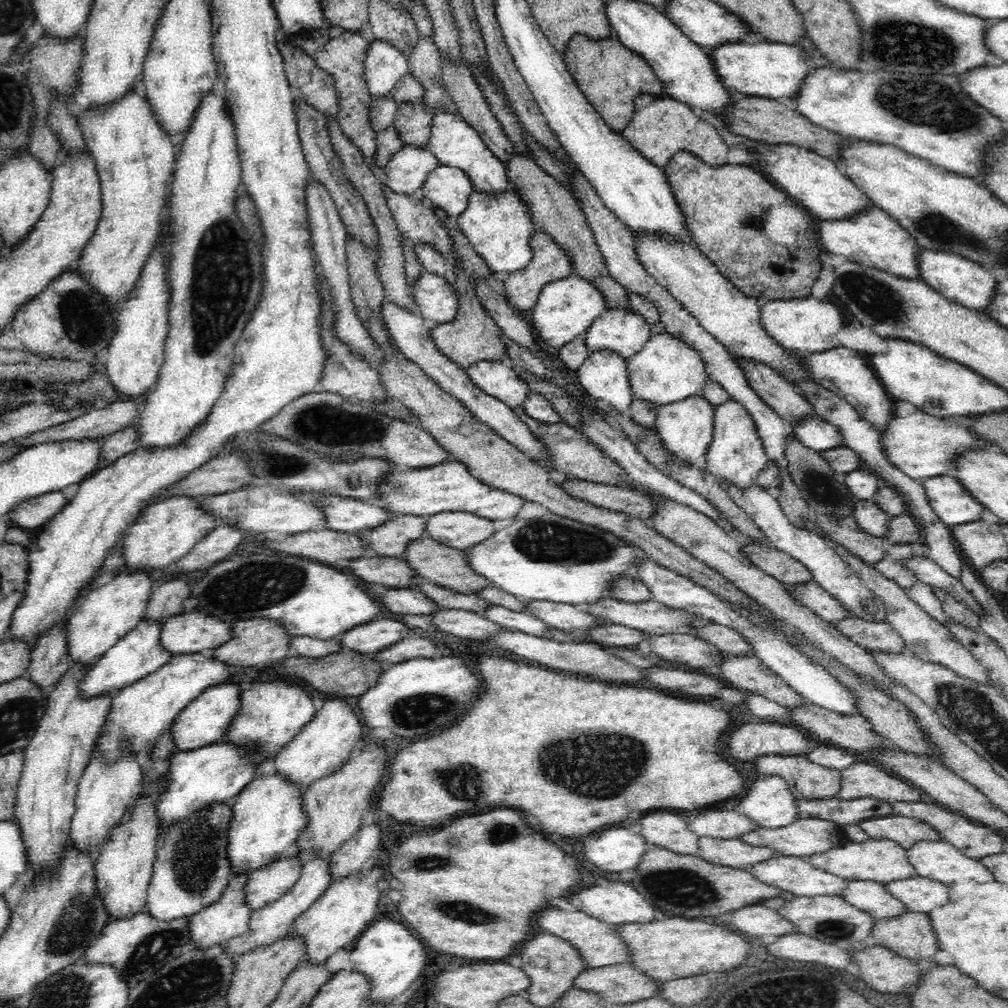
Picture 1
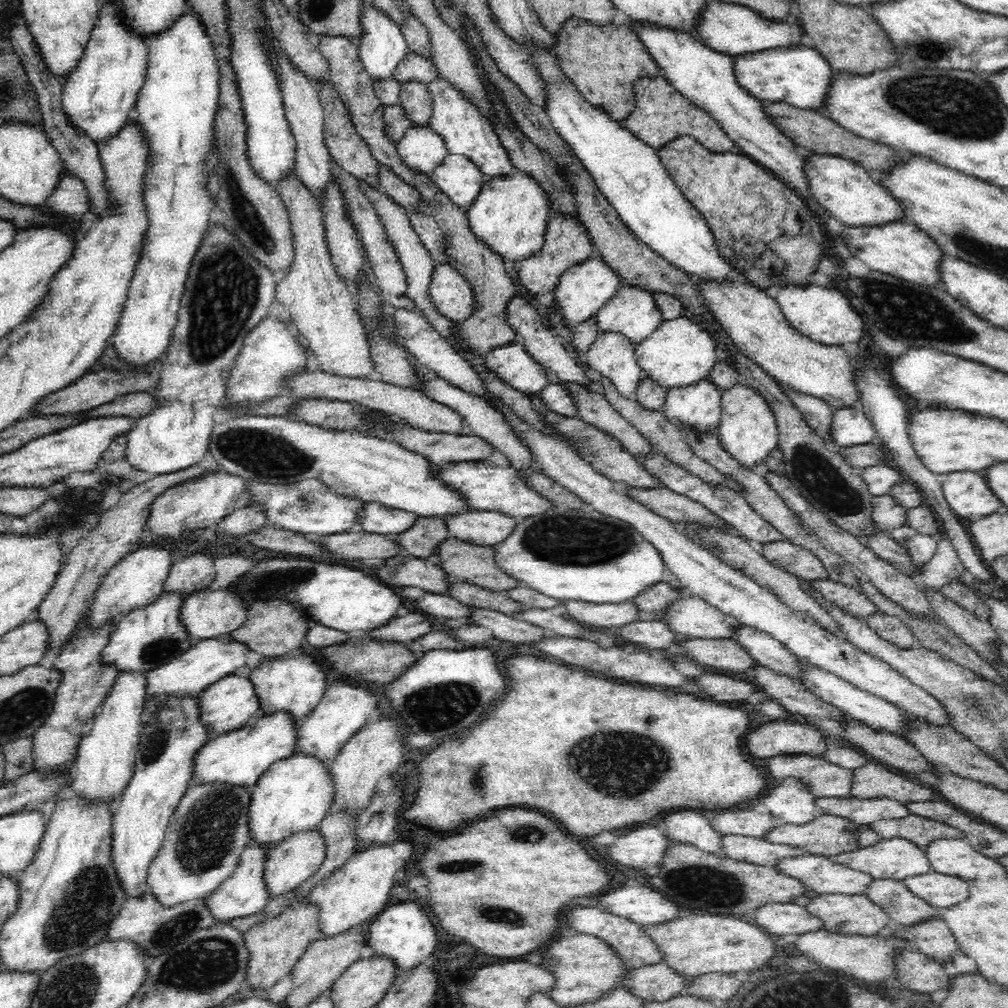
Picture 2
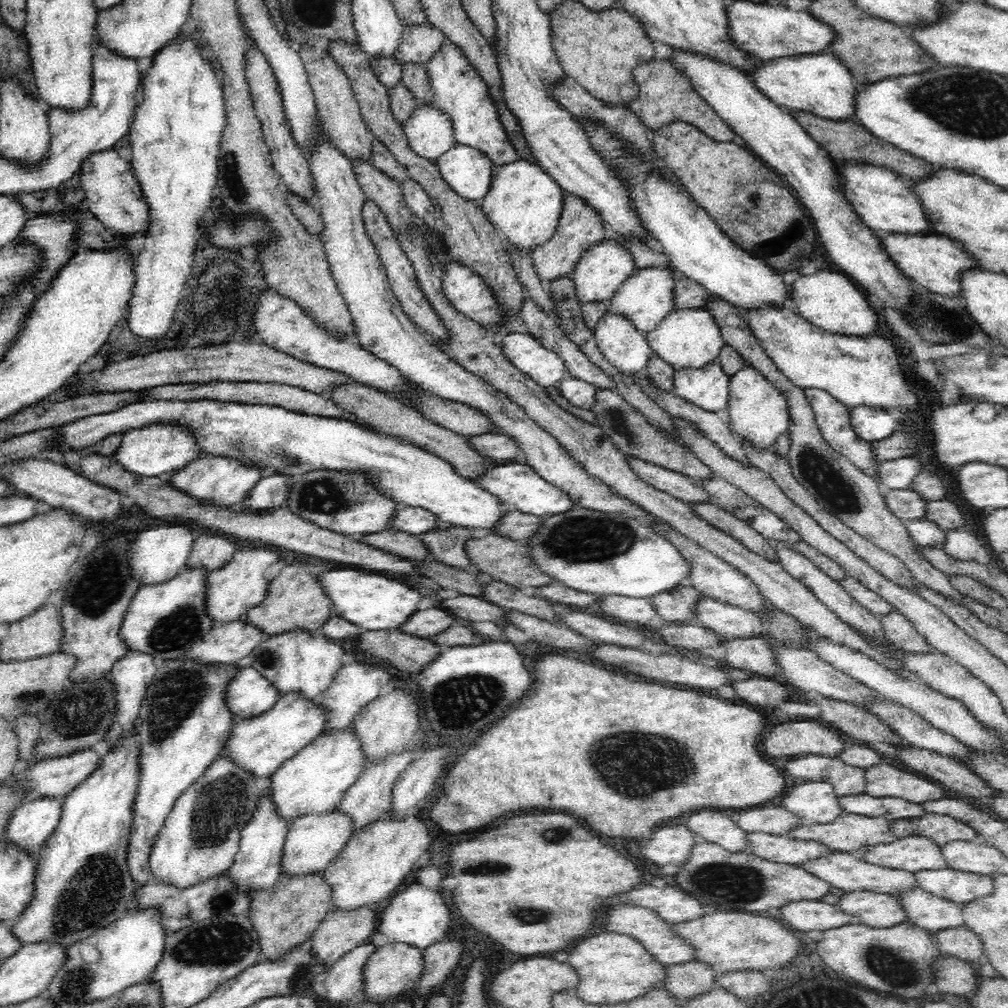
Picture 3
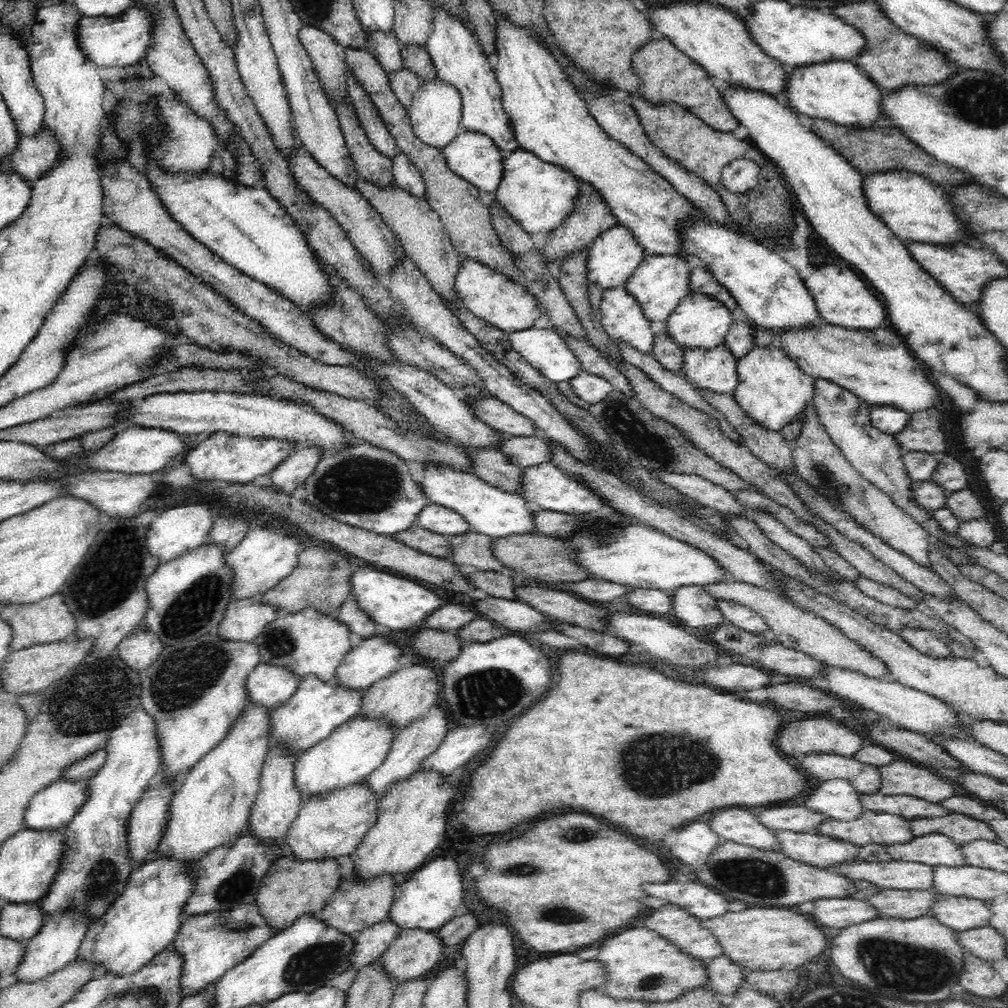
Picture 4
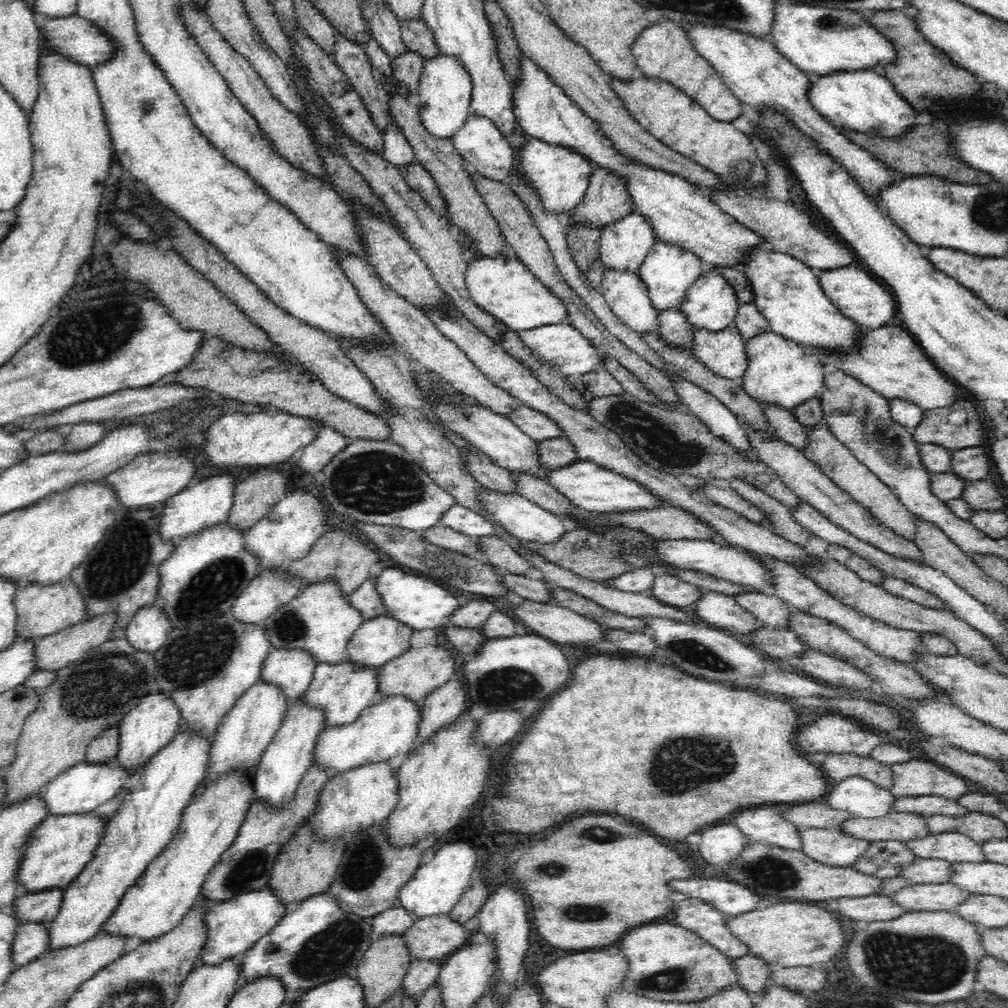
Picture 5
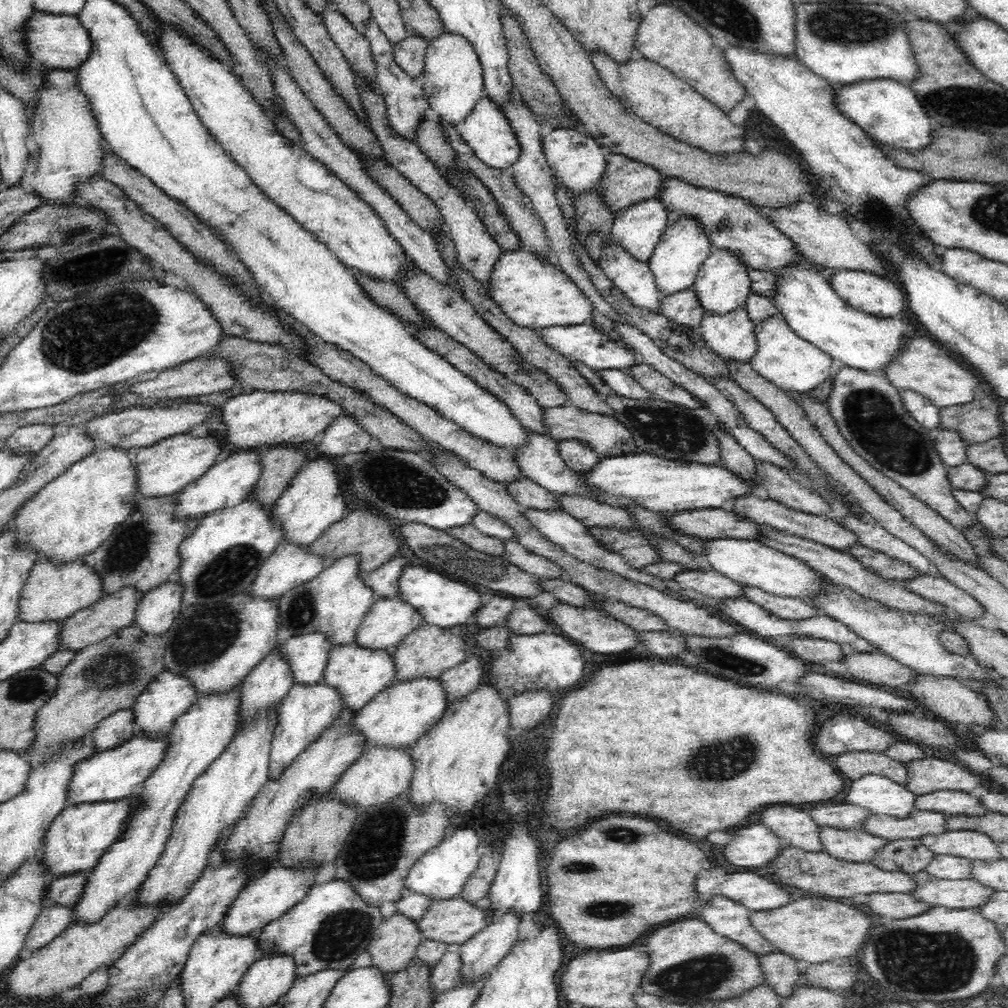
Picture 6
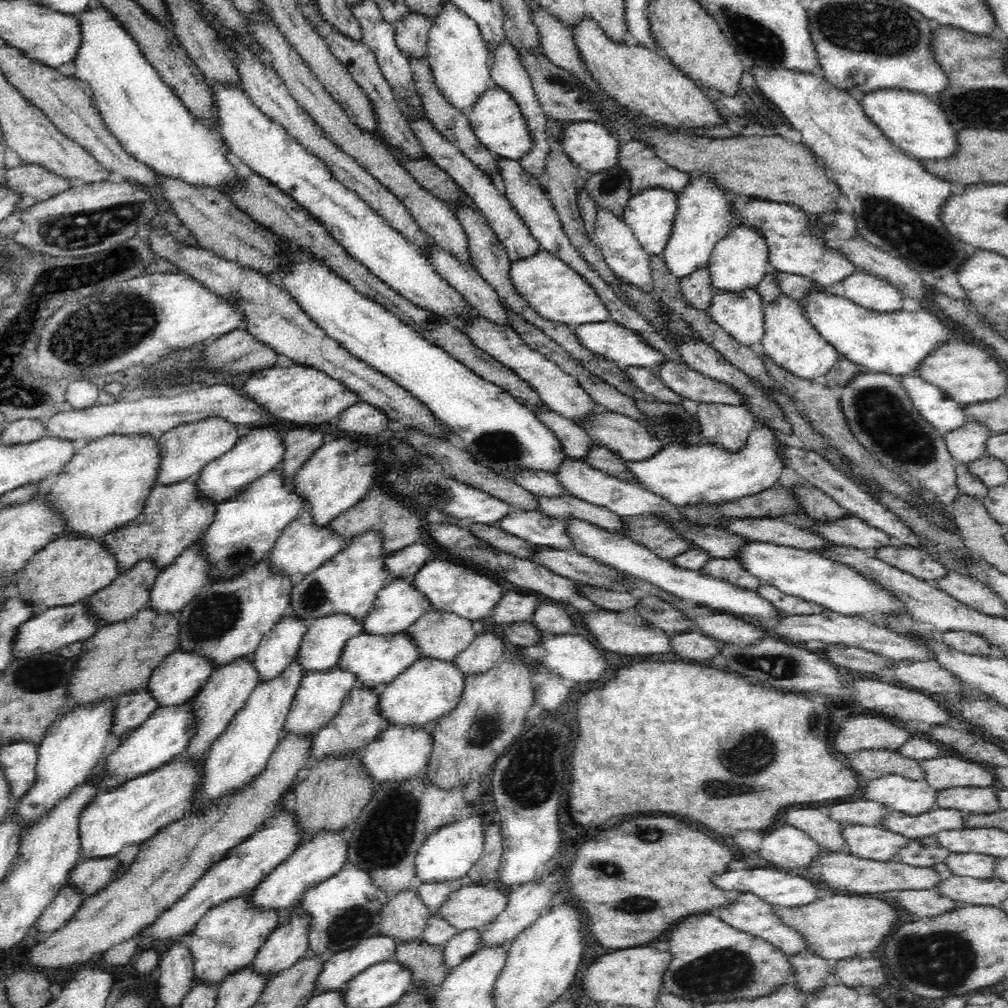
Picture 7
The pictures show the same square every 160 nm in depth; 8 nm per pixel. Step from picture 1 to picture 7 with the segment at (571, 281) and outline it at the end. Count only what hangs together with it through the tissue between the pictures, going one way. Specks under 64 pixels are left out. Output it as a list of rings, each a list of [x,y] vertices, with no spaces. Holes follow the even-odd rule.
[[[651,185],[651,188],[634,193],[627,210],[623,212],[624,221],[630,225],[640,245],[646,248],[646,252],[650,255],[663,253],[674,234],[674,224],[676,224],[676,214],[679,208],[678,196],[678,190]]]

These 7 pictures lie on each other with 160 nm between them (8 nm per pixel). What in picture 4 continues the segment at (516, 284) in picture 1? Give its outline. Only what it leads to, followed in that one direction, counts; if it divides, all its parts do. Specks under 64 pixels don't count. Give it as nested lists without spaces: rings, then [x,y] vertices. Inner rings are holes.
[[[580,182],[580,192],[578,193],[578,202],[574,206],[574,210],[570,215],[549,233],[546,242],[544,242],[544,250],[542,250],[542,257],[544,261],[550,263],[551,260],[557,258],[562,260],[568,254],[578,252],[594,243],[594,240],[606,232],[607,229],[613,228],[618,225],[617,218],[614,217],[613,210],[610,210],[609,204],[602,198],[602,194],[594,189],[594,186],[587,182]]]

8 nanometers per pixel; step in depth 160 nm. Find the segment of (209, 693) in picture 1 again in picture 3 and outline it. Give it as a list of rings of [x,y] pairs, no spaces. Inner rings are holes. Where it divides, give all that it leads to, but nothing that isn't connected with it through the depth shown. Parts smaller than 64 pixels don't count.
[[[249,663],[244,665],[229,684],[227,698],[236,720],[250,719],[274,708],[281,690]]]

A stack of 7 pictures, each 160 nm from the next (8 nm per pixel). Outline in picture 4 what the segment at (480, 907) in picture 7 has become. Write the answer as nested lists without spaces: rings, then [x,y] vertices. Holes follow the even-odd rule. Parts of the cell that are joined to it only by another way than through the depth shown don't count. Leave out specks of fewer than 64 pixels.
[[[406,928],[382,954],[398,984],[426,975],[444,958],[446,946],[438,929]]]

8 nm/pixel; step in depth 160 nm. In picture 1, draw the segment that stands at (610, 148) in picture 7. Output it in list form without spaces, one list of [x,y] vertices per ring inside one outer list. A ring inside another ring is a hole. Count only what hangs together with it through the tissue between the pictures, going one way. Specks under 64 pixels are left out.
[[[510,188],[498,193],[474,192],[468,208],[455,220],[458,228],[462,229],[462,235],[466,236],[478,256],[485,258],[486,265],[494,273],[517,272],[533,260],[534,252],[530,245],[535,227],[533,212],[519,190]]]

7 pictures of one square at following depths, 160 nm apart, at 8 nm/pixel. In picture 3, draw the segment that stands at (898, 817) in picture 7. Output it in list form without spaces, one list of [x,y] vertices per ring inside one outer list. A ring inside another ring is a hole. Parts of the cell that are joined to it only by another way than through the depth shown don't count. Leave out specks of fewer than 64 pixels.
[[[845,811],[828,824],[802,824],[794,827],[789,832],[789,836],[797,837],[798,840],[821,841],[822,844],[829,845],[829,849],[834,852],[850,853],[862,846],[871,847],[876,844],[888,844],[897,839],[897,835],[892,829],[892,821],[882,817],[860,816],[857,813],[846,813]]]

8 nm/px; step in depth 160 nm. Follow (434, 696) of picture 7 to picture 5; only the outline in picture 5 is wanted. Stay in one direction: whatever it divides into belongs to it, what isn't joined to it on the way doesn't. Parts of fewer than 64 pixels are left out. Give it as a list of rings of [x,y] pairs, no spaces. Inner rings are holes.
[[[403,694],[379,698],[362,712],[358,720],[350,724],[328,726],[314,748],[313,764],[330,770],[330,778],[333,778],[347,769],[358,768],[370,761],[390,760],[395,756],[410,753],[418,736],[422,708],[422,701],[419,703],[417,700],[410,700]]]

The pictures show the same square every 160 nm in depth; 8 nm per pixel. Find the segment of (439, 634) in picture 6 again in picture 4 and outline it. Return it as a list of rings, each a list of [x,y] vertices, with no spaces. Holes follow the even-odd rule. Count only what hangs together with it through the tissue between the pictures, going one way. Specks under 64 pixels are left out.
[[[428,662],[395,670],[391,676],[376,681],[371,688],[366,689],[359,716],[367,714],[371,718],[389,718],[398,725],[400,730],[400,728],[427,716],[427,713],[441,702],[441,686],[442,678],[438,678],[438,670],[432,668]]]

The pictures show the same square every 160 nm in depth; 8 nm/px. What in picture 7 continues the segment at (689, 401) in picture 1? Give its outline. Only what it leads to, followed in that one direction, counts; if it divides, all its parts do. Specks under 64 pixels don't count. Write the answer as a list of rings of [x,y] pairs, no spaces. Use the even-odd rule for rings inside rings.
[[[757,285],[750,288],[718,288],[709,313],[738,341],[755,347],[765,334],[765,304]]]

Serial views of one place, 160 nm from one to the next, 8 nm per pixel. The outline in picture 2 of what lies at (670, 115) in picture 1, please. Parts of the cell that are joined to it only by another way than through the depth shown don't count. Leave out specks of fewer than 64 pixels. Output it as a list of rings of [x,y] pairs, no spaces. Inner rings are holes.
[[[664,76],[639,77],[638,80],[634,80],[634,88],[634,110],[630,116],[625,118],[626,124],[623,127],[654,150],[658,151],[659,147],[667,144],[674,137],[688,133],[690,136],[696,137],[710,152],[740,152],[717,121],[708,112],[704,112],[688,98],[682,96],[682,93],[678,92]]]

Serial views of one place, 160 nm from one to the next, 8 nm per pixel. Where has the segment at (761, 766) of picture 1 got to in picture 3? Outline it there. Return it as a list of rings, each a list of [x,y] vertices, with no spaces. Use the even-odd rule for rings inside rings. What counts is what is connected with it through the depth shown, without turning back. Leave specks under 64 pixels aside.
[[[817,754],[785,758],[782,758],[782,768],[798,781],[829,782],[841,797],[865,791],[865,768],[848,765],[838,757]]]

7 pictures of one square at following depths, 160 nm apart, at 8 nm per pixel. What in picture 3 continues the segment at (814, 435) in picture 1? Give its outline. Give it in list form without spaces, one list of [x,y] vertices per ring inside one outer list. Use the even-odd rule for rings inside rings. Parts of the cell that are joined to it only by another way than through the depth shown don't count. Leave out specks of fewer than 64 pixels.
[[[853,407],[852,425],[862,440],[877,442],[888,438],[899,426],[899,415],[893,411],[874,407]]]

